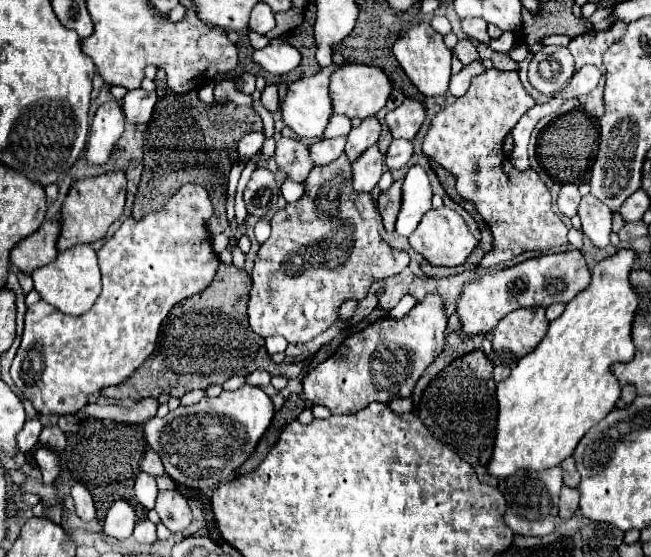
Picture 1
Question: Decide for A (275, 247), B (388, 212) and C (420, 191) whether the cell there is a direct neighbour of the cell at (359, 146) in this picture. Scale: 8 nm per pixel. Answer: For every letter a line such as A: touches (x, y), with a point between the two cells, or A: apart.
A: touches (347, 158)
B: apart
C: apart

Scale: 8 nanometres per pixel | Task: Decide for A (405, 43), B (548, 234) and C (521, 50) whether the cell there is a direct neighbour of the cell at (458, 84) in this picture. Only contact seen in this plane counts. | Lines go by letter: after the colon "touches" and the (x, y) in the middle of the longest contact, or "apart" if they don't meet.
A: touches (448, 82)
B: touches (469, 85)
C: apart

